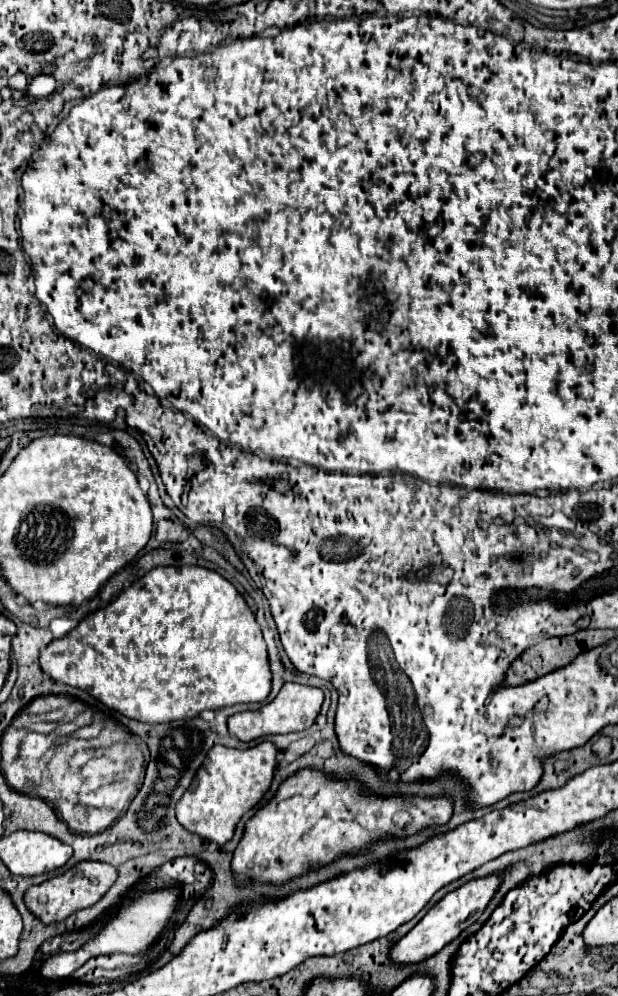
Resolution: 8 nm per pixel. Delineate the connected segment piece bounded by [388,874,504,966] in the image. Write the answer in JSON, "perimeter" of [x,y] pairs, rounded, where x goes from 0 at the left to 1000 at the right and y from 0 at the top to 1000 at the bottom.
{"perimeter":[[[799,878],[799,880],[790,880],[790,882],[764,884],[764,886],[751,888],[751,890],[744,890],[741,894],[722,898],[709,908],[702,908],[693,914],[693,918],[657,940],[650,940],[641,948],[634,948],[631,958],[628,958],[631,964],[634,964],[634,968],[644,968],[644,970],[676,968],[676,966],[693,964],[706,956],[712,956],[748,934],[754,934],[761,928],[767,928],[777,922],[777,918],[783,916],[786,908],[796,904],[796,900],[799,900],[803,892],[812,888],[812,884],[816,884],[816,880]]]}

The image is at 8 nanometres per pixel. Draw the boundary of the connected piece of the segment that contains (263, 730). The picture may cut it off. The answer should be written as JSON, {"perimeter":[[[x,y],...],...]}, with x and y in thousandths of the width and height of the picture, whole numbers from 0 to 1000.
{"perimeter":[[[463,685],[440,705],[427,707],[417,713],[398,713],[398,715],[385,715],[372,719],[369,733],[392,745],[408,745],[421,739],[437,739],[437,737],[469,737],[469,735],[495,733],[508,727],[511,719],[518,717],[521,705],[524,705],[524,695],[518,691]]]}

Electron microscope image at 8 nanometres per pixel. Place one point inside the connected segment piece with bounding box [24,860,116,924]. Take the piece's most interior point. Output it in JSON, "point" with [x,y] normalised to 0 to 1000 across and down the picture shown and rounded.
{"point":[138,887]}

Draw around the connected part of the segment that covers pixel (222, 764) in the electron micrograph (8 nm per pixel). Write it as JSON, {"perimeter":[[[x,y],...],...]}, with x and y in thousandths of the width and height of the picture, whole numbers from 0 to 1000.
{"perimeter":[[[424,745],[401,753],[379,753],[366,749],[343,751],[317,777],[317,789],[311,785],[294,803],[285,807],[288,825],[330,843],[356,849],[372,845],[388,821],[434,795],[447,773],[447,755],[450,751],[440,745]]]}

